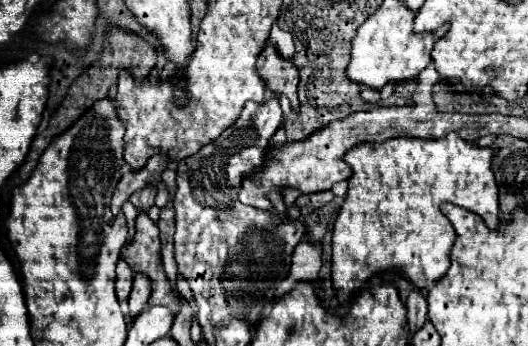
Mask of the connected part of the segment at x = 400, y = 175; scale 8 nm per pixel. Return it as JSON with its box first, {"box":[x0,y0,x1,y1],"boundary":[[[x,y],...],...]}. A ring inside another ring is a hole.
{"box":[332,133,500,301],"boundary":[[[450,133],[446,137],[440,139],[421,139],[412,137],[397,137],[384,141],[383,143],[360,143],[356,147],[352,147],[342,159],[344,163],[350,165],[352,169],[352,177],[348,179],[348,193],[346,193],[346,199],[338,211],[338,217],[334,221],[334,229],[332,229],[332,283],[334,283],[334,289],[336,289],[336,295],[340,301],[348,301],[350,295],[354,291],[358,291],[362,287],[362,281],[368,281],[372,275],[376,275],[378,271],[386,271],[390,267],[396,267],[396,269],[402,269],[404,275],[414,283],[414,287],[426,291],[434,285],[434,281],[438,277],[442,277],[450,265],[450,251],[452,251],[452,241],[456,241],[456,235],[454,235],[452,225],[450,221],[446,219],[446,216],[442,215],[440,211],[440,203],[444,201],[450,201],[450,203],[456,203],[472,213],[478,213],[482,215],[482,219],[486,221],[486,225],[490,229],[496,229],[498,223],[500,223],[500,217],[498,217],[498,185],[496,185],[496,179],[494,179],[494,173],[492,173],[492,149],[490,147],[478,147],[470,141],[464,141],[458,133]]]}

